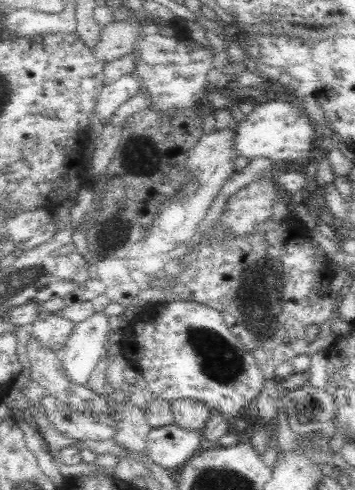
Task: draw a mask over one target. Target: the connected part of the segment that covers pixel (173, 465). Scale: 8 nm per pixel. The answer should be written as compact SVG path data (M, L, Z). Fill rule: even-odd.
M172 423L151 429L145 450L154 463L176 472L204 446L202 431L180 428Z

